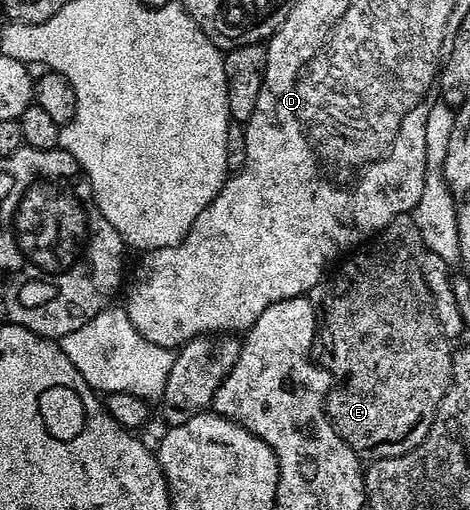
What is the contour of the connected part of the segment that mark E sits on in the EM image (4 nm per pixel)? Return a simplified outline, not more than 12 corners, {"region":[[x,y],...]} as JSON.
{"region":[[410,213],[313,287],[325,411],[365,462],[453,380]]}

